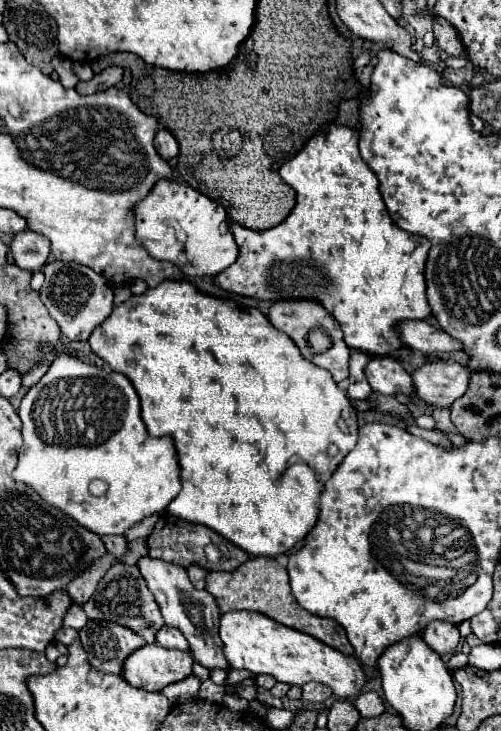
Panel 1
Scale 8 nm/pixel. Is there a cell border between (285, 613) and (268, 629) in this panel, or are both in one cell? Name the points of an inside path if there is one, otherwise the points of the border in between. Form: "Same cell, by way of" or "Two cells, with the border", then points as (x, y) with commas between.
Two cells, with the border (234, 611), (249, 610), (262, 613), (268, 618), (278, 621), (281, 625), (285, 625), (285, 627), (302, 631), (316, 639)

